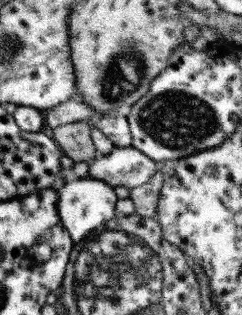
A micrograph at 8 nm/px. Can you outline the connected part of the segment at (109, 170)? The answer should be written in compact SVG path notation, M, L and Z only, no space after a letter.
M116 147L109 154L99 154L89 165L88 177L103 180L108 186L132 189L142 184L160 165L134 147Z

